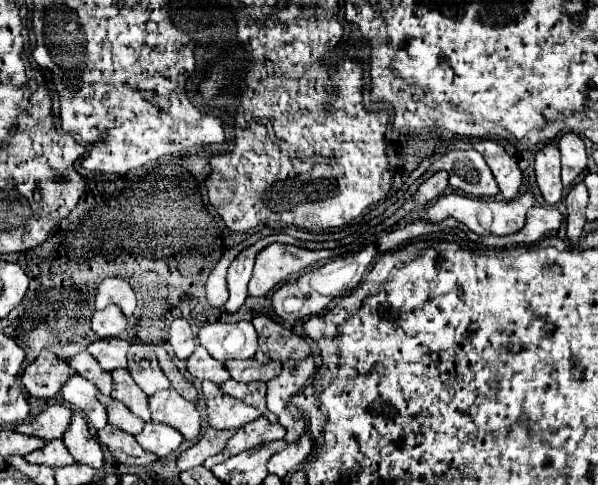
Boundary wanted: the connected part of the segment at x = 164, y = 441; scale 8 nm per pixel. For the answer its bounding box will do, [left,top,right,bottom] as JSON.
[135,421,183,459]

